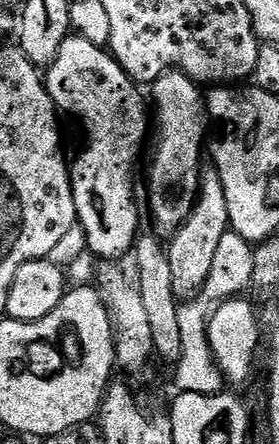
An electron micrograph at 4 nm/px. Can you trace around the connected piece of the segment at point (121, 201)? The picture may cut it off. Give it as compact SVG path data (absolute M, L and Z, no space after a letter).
M70 35L61 43L60 49L57 51L56 58L53 59L51 65L45 69L45 84L47 86L47 94L51 97L51 103L55 106L60 114L68 113L71 117L79 120L79 125L83 128L83 150L76 155L75 161L70 162L71 170L71 186L73 187L73 203L75 204L75 215L77 218L78 228L83 228L83 237L87 240L86 248L90 250L96 258L99 259L123 259L123 256L130 254L134 250L137 238L140 236L139 230L139 209L135 206L135 185L131 182L131 168L135 165L135 156L139 153L139 148L143 145L143 140L149 137L149 109L143 106L143 97L139 94L140 86L132 81L130 75L124 71L122 67L111 56L110 52L102 44L90 41L78 35Z

